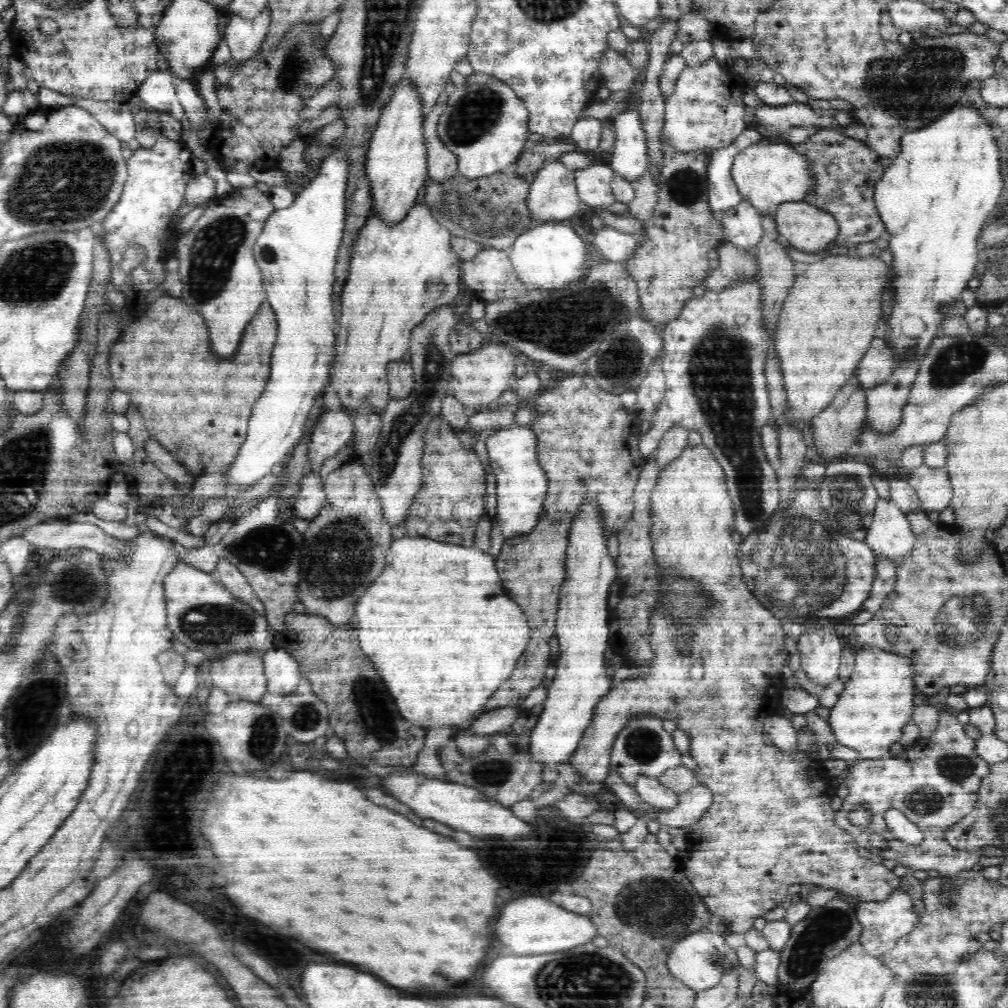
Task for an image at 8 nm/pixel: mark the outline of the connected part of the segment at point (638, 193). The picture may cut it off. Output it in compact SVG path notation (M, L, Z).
M649 170L638 180L630 182L634 187L635 196L627 203L627 209L632 217L647 221L654 216L654 207L657 206L658 198L658 182L652 177L652 171Z

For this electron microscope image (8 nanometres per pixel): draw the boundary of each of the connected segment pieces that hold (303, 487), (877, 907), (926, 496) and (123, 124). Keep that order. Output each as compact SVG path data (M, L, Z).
M309 473L300 482L300 492L294 497L292 512L298 519L312 521L324 507L325 500L322 477Z
M902 889L894 890L886 900L878 902L857 902L854 905L858 923L862 925L859 943L862 944L868 954L881 958L891 948L894 948L897 940L912 932L915 924L919 921L914 913L913 898Z
M923 462L906 479L916 491L924 512L940 513L951 506L953 492L946 468L932 468Z
M73 98L73 104L94 115L96 121L122 142L135 138L134 115L126 103Z

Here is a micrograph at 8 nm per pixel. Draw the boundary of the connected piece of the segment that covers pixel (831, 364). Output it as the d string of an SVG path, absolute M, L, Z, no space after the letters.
M849 251L847 254L837 254L829 255L818 262L801 267L796 277L794 286L790 289L784 304L782 305L781 314L779 315L779 321L776 324L776 332L774 332L774 346L773 350L778 350L774 352L778 354L778 358L782 360L782 372L784 372L784 389L786 389L786 401L788 401L788 410L786 410L786 419L790 423L796 424L808 424L813 416L816 416L819 412L822 412L824 408L830 406L832 399L838 391L850 380L850 378L855 376L856 370L858 368L858 362L860 358L864 356L866 350L870 348L872 340L880 334L882 328L880 328L881 320L880 314L882 314L882 299L885 298L884 290L886 290L886 284L892 278L891 268L880 259L880 257L874 257L870 255L869 257L858 257L853 251Z

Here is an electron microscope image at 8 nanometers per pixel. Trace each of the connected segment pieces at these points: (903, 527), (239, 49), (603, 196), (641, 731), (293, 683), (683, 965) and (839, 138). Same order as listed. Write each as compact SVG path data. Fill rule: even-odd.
M890 498L878 499L865 544L878 557L900 560L910 555L915 537L907 514Z
M266 6L252 20L238 15L232 16L223 35L232 52L232 58L221 66L212 68L212 72L216 76L214 84L217 92L220 90L220 86L224 86L232 79L232 76L235 76L237 67L250 61L250 58L260 51L269 32L270 21L271 10L269 10L269 6Z
M592 164L575 172L577 194L584 212L594 207L608 207L616 201L611 187L616 176L606 164Z
M636 715L630 717L625 727L616 735L610 753L611 770L617 772L621 779L630 786L634 786L634 782L638 780L638 776L659 777L669 768L676 768L682 765L682 753L674 745L672 735L664 729L664 720L654 715Z
M272 648L261 653L267 691L287 695L296 691L302 678L297 660L286 650Z
M706 928L680 938L666 955L665 965L668 970L697 994L715 988L724 973L740 965L736 950L726 944L723 934L712 933Z
M820 129L804 142L790 145L807 158L810 173L814 175L813 187L807 192L804 201L828 212L838 223L839 233L832 243L853 249L861 242L881 237L886 230L877 213L872 192L884 174L881 156L865 142L847 137L842 129Z

